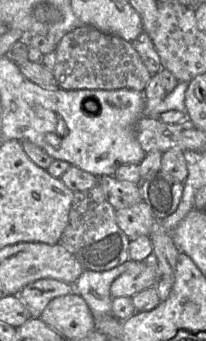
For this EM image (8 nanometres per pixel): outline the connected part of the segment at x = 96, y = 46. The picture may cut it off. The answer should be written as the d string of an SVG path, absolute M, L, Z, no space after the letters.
M79 25L62 36L58 42L55 53L57 58L52 73L59 88L64 90L116 90L127 88L143 92L150 77L152 76L142 62L138 52L132 46L131 42L120 37L101 32L100 30L88 25Z

